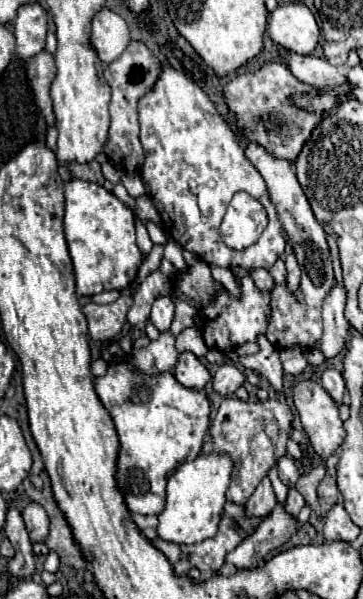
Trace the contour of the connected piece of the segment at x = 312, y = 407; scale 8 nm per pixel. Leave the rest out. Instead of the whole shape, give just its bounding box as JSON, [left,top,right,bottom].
[293,380,345,460]

